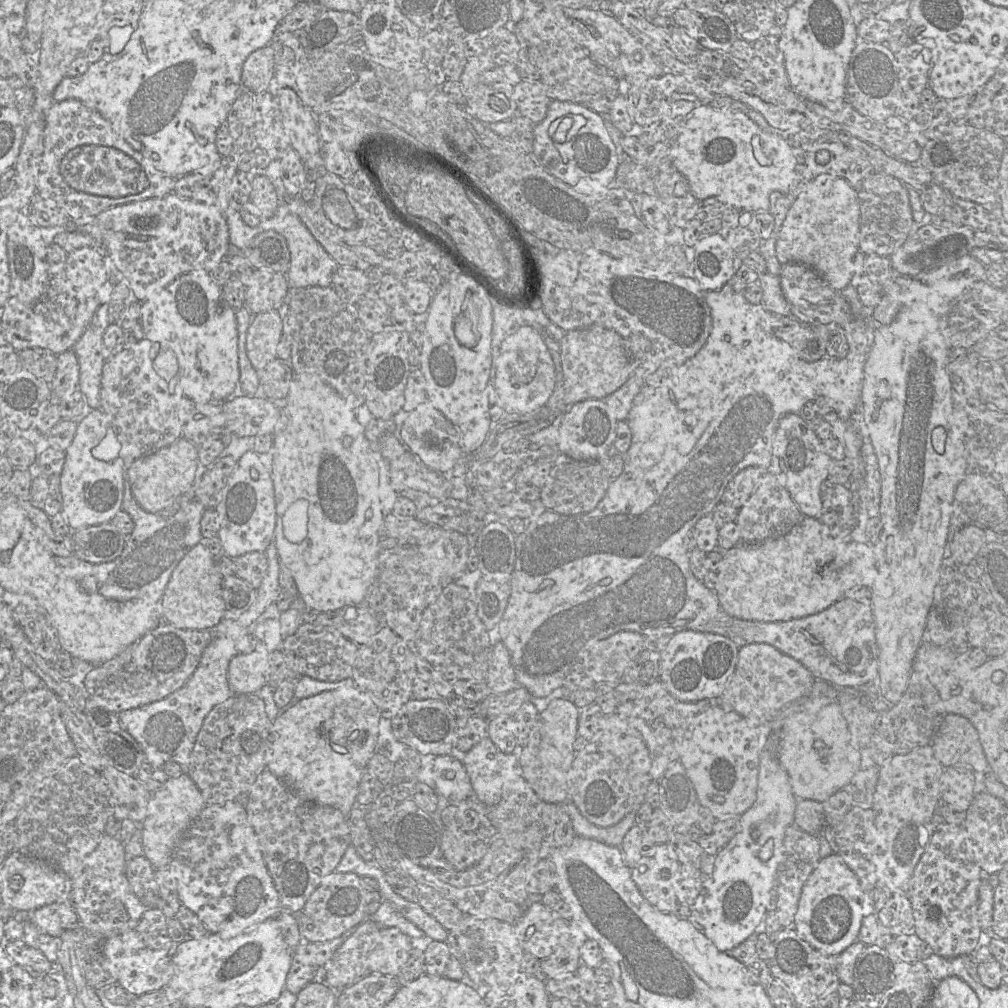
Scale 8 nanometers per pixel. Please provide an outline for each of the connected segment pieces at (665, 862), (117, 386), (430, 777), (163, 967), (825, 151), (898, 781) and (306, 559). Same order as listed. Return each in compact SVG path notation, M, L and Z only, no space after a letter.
M661 844L632 868L632 879L640 893L661 913L672 913L678 903L680 866L670 845Z
M147 338L138 340L130 347L124 347L119 353L105 360L101 380L101 407L106 414L110 428L101 442L93 448L95 458L111 461L121 457L124 462L125 473L137 459L167 447L182 437L181 426L176 412L177 399L184 397L182 387L177 377L170 381L163 379L154 368L154 360L160 350L160 344Z
M423 755L417 780L430 786L438 798L462 804L473 795L470 778L462 762L449 755Z
M135 929L110 937L101 945L103 968L116 979L119 985L136 996L163 989L169 984L174 975L172 962L174 952L175 944L168 951L149 948Z
M836 140L812 141L805 154L805 165L814 177L839 176L846 179L855 189L873 173L866 158Z
M931 744L919 745L915 747L911 752L907 754L895 754L885 764L880 766L879 780L874 793L873 809L875 817L875 842L874 842L874 855L875 855L875 867L878 883L886 886L892 894L907 894L908 884L913 875L914 869L917 866L921 856L927 849L927 846L931 840L932 831L932 818L937 811L938 801L940 799L940 787L941 777L944 772L944 767L937 760L934 755Z
M296 373L290 384L287 397L280 407L280 418L273 433L271 477L274 486L276 503L276 524L273 541L280 562L291 573L298 591L298 598L305 609L314 612L328 612L346 605L361 604L371 584L378 575L379 537L385 515L392 512L398 493L393 489L389 480L389 462L378 450L373 450L369 444L362 425L356 419L355 411L351 409L327 383L316 375Z

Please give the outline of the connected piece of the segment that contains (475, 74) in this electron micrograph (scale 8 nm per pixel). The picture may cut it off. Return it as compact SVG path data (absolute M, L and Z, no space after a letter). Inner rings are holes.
M485 54L468 59L460 83L469 113L482 123L509 120L517 114L514 86L506 78L502 67L492 62Z

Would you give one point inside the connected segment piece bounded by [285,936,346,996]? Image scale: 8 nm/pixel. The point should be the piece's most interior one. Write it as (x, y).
(308, 960)

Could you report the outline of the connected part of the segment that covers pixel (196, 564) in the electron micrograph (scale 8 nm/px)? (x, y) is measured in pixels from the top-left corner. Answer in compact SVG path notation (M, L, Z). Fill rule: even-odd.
M202 543L193 546L179 561L160 600L161 617L180 629L211 630L226 615L222 579L216 557Z

